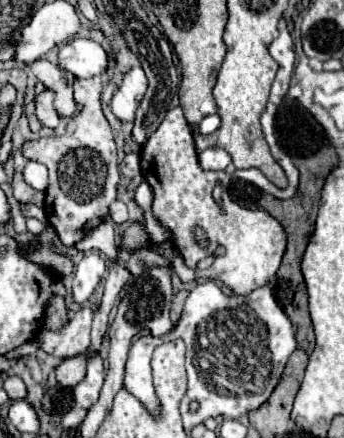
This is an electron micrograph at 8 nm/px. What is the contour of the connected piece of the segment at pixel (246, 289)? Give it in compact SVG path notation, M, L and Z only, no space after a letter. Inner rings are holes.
M181 107L171 109L159 129L149 137L147 145L141 151L141 169L145 173L145 179L153 187L153 213L161 221L161 225L171 231L173 245L183 255L187 267L197 267L197 263L207 255L215 257L209 269L195 273L197 279L219 279L235 295L247 295L253 289L267 285L275 277L287 244L283 227L267 211L245 209L231 201L223 183L223 177L227 177L227 173L203 171L199 167L193 133L183 117ZM215 181L223 183L225 205L221 203L221 207L211 197ZM197 227L203 229L209 237L209 247L205 247L203 251L199 251L193 235ZM219 245L225 249L223 255L215 255L215 247Z

